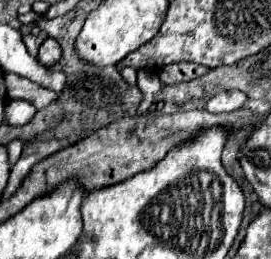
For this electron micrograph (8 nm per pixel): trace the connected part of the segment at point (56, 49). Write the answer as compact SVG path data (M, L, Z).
M45 39L41 49L39 49L39 55L37 55L37 61L45 67L53 67L61 61L61 47L59 43L55 43L55 39Z

